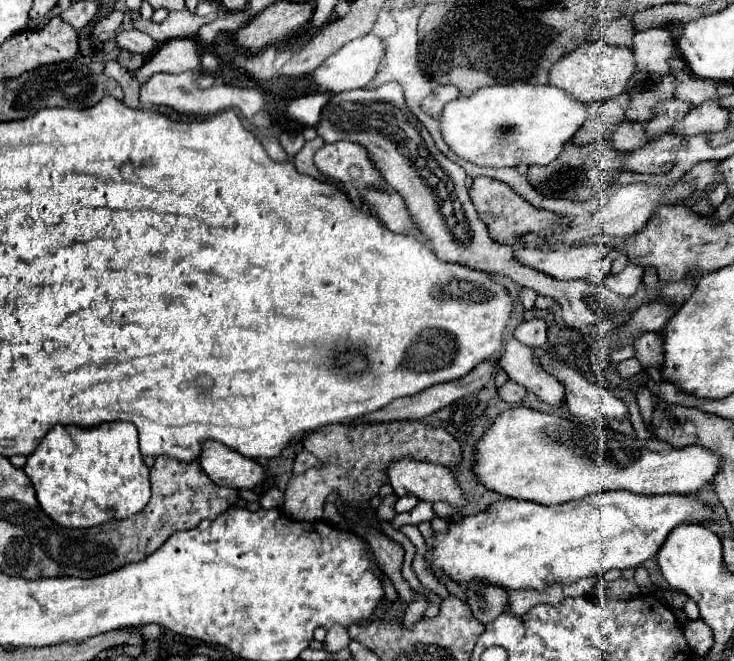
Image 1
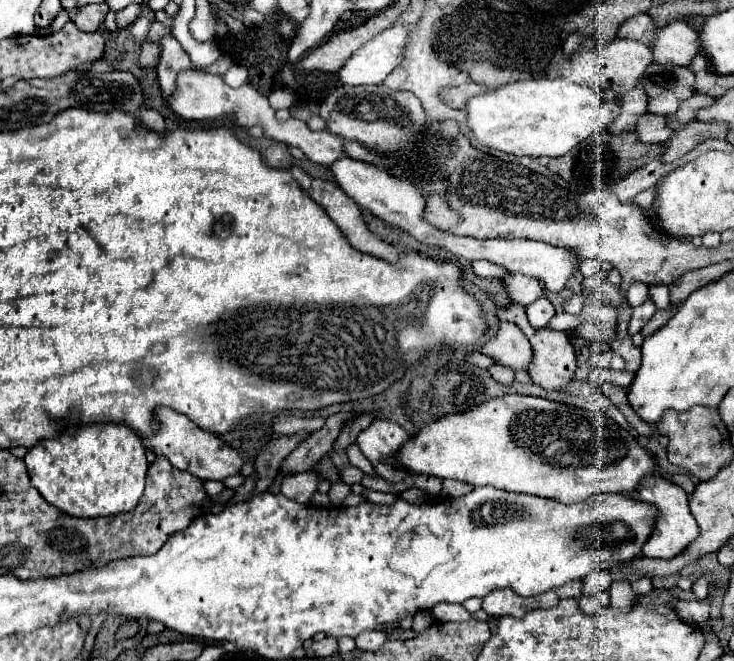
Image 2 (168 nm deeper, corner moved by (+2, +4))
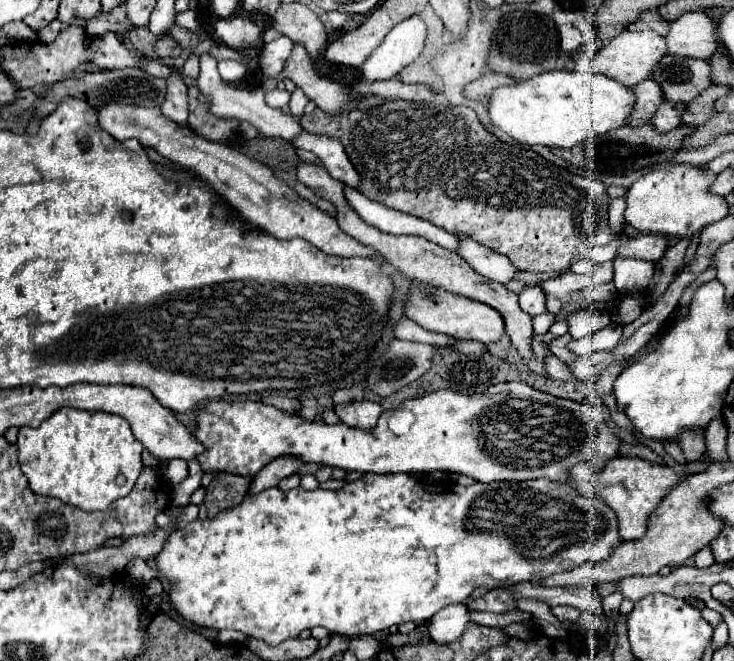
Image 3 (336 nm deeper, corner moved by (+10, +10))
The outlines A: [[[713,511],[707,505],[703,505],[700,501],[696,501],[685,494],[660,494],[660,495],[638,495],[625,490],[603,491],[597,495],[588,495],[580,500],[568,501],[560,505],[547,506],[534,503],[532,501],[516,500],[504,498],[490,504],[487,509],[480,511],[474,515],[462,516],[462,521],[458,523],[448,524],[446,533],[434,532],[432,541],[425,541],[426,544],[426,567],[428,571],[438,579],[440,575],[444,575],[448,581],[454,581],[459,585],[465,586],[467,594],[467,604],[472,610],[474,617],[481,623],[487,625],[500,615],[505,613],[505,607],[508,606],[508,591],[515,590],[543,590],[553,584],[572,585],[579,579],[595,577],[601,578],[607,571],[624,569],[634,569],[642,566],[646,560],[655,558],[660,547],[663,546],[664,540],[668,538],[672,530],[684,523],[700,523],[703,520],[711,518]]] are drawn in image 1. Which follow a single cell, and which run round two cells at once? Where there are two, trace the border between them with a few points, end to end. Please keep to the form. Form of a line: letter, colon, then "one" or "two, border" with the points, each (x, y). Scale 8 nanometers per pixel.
A: two, border (465, 586), (477, 580), (500, 586), (507, 591)

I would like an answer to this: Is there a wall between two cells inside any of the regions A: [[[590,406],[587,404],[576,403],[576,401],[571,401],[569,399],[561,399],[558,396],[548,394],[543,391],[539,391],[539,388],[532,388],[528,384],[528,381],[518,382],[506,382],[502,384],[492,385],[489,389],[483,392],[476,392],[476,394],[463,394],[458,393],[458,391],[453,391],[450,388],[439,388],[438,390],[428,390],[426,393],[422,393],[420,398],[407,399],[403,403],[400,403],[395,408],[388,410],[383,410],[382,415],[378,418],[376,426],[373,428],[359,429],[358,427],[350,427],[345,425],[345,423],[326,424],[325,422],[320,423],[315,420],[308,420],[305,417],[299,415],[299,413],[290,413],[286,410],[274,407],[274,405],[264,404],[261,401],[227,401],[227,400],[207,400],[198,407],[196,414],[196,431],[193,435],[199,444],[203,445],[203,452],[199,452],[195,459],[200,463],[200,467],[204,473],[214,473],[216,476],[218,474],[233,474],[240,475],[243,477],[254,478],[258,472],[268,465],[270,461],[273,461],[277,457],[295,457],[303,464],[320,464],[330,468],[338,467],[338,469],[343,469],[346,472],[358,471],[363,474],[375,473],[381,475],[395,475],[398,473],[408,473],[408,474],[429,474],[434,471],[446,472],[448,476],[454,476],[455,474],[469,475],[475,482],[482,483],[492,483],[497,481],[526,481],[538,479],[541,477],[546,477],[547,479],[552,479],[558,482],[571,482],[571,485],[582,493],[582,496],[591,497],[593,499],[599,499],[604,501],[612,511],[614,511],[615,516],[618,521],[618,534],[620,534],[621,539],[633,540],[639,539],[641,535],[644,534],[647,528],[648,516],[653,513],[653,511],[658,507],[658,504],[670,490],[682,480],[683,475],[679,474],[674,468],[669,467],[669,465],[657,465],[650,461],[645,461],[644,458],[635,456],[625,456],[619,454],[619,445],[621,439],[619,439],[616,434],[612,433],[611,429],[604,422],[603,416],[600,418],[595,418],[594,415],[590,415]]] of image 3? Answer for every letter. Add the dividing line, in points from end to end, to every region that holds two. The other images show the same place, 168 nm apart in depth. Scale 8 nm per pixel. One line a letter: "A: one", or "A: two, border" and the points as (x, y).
A: two, border (619, 454), (609, 458), (600, 467), (589, 461), (576, 462), (568, 470), (568, 480)

